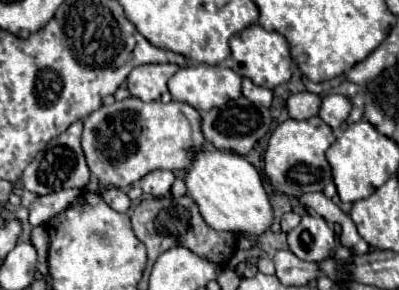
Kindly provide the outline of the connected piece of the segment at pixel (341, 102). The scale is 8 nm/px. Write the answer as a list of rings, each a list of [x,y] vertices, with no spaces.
[[[326,95],[326,97],[322,99],[318,117],[320,117],[326,125],[330,125],[332,129],[336,129],[336,127],[340,127],[340,123],[346,121],[350,109],[352,109],[352,103],[350,103],[344,95]]]

